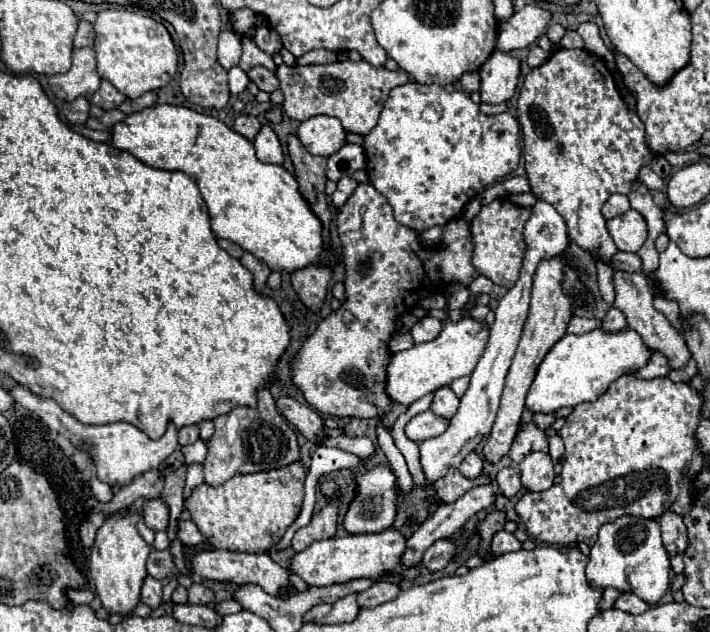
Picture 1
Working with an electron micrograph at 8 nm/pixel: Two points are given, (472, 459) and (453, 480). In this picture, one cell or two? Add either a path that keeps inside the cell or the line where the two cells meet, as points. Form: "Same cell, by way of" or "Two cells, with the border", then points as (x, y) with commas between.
Two cells, with the border (458, 467), (458, 469), (461, 471), (461, 474), (463, 474), (463, 476), (466, 476), (467, 478), (478, 478), (480, 475), (482, 475)

